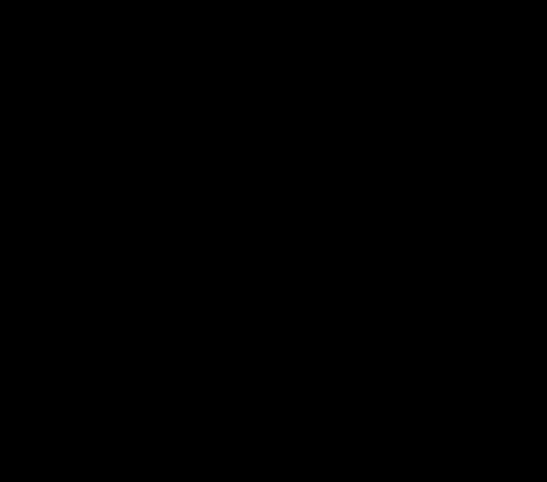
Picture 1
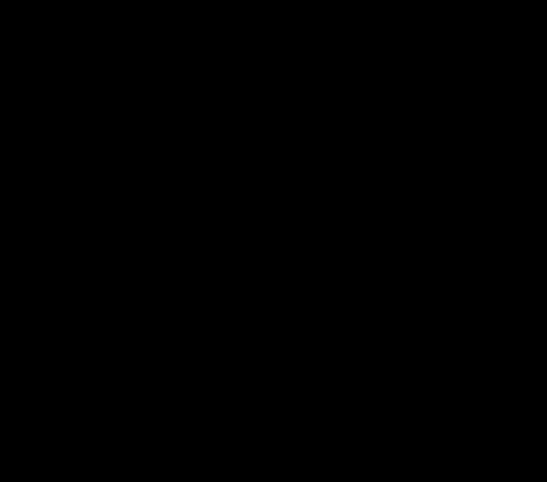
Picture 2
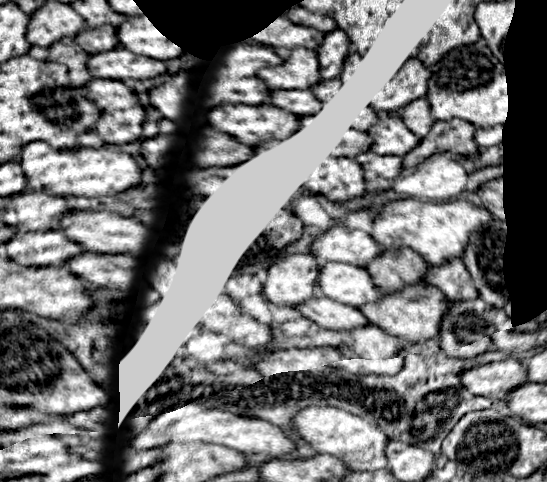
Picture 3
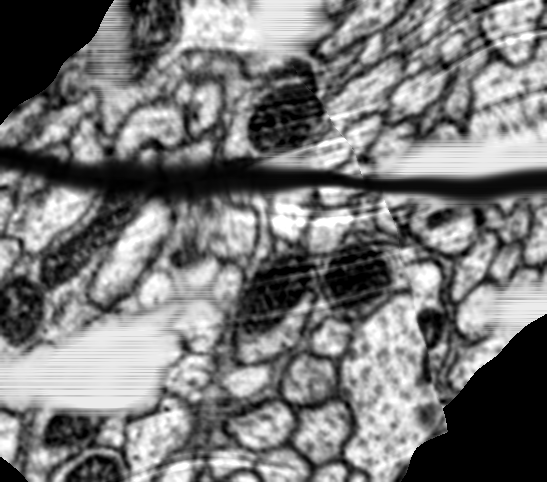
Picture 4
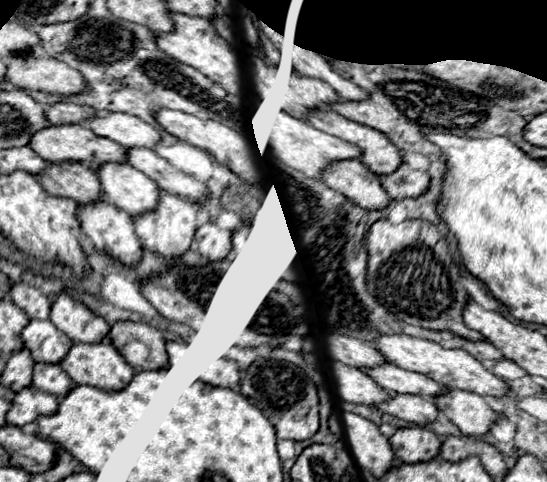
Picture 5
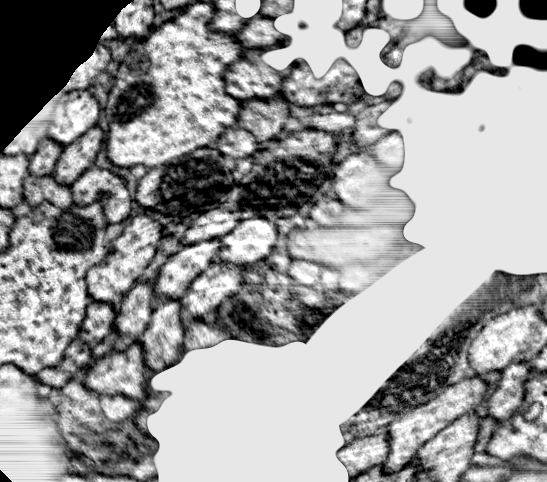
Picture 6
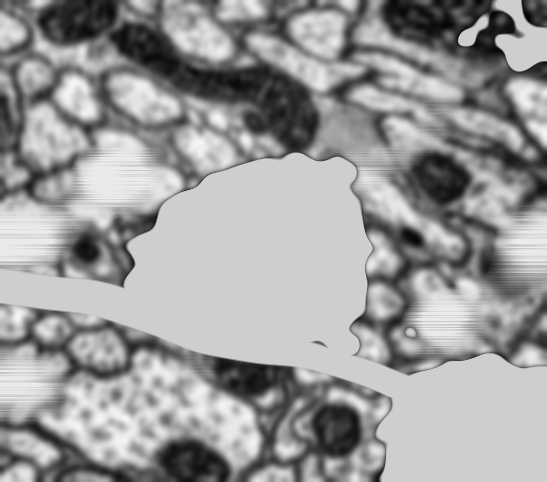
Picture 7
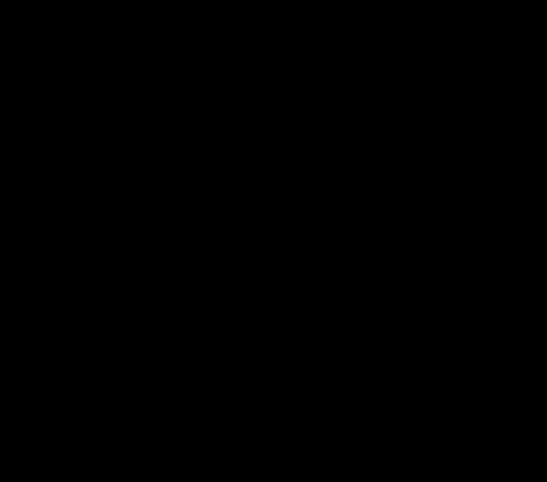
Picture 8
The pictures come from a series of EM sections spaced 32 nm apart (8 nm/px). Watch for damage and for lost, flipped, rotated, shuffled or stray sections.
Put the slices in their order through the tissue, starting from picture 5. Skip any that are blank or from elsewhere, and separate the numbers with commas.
5, 4, 3, 6, 7

